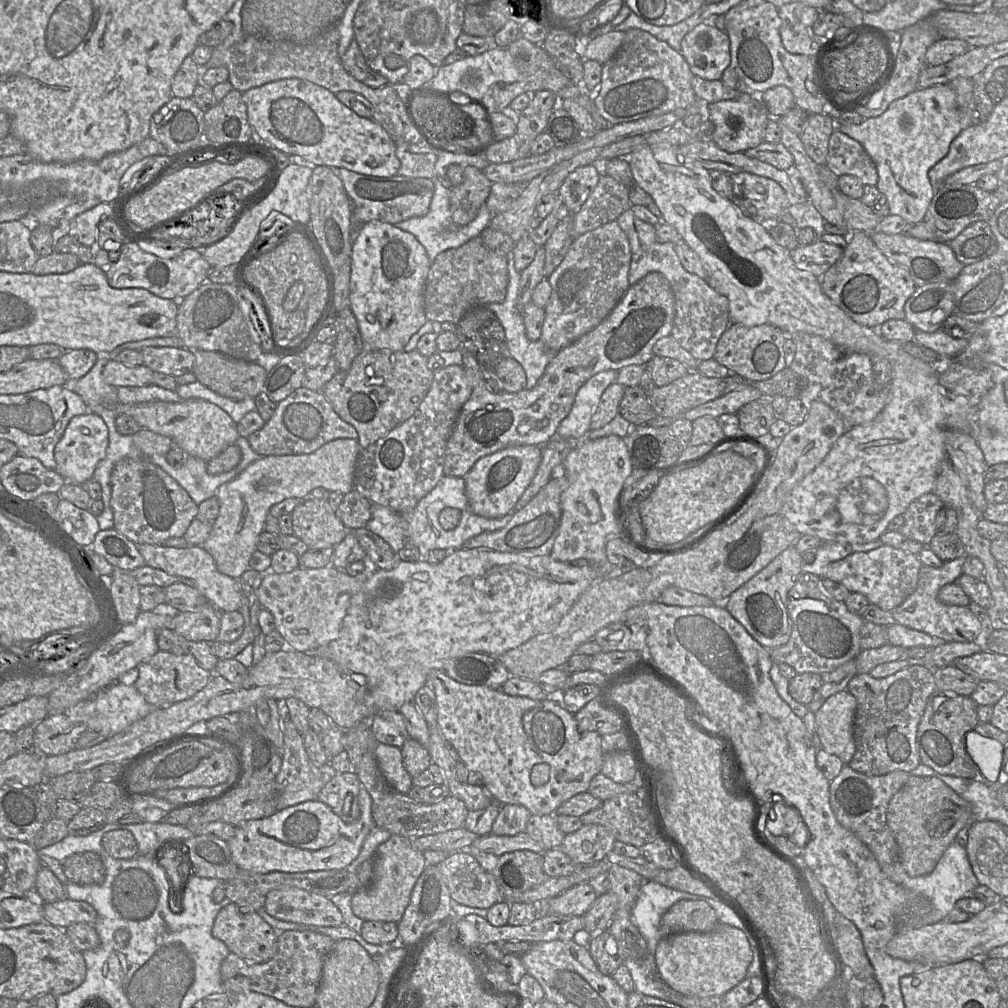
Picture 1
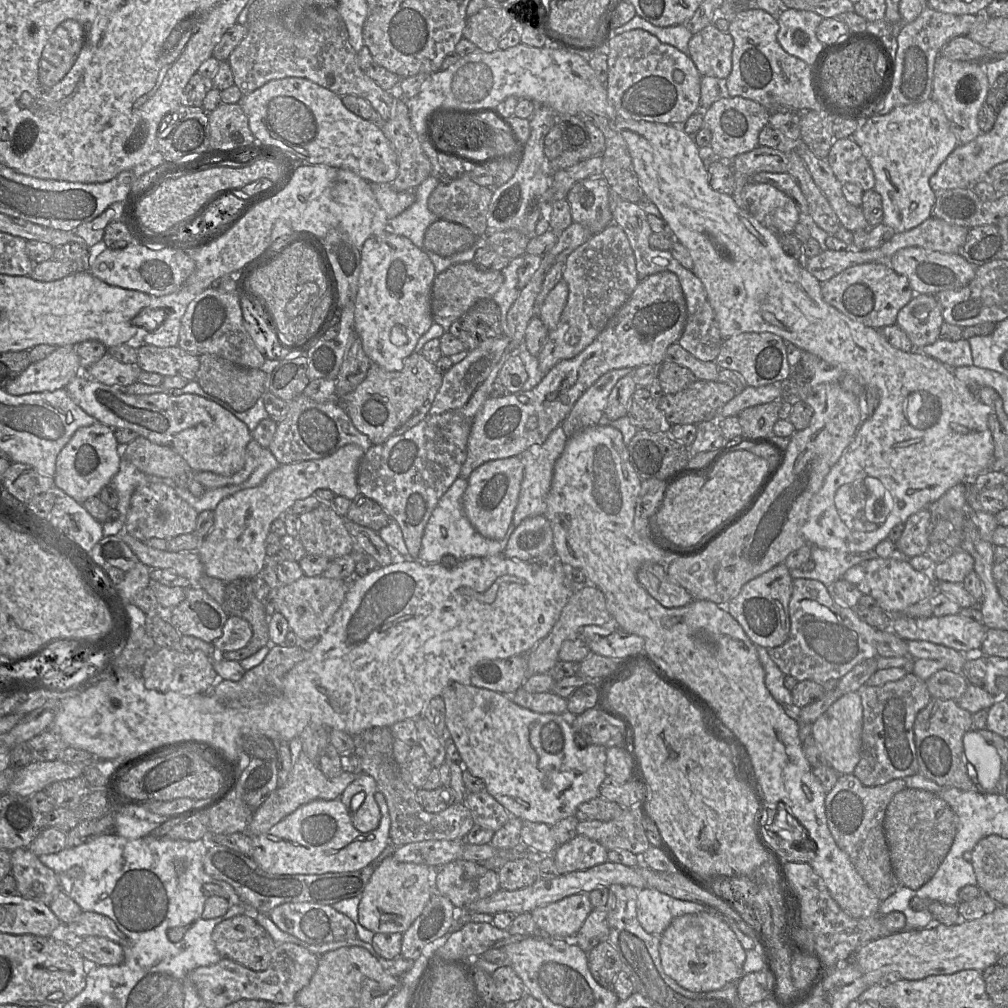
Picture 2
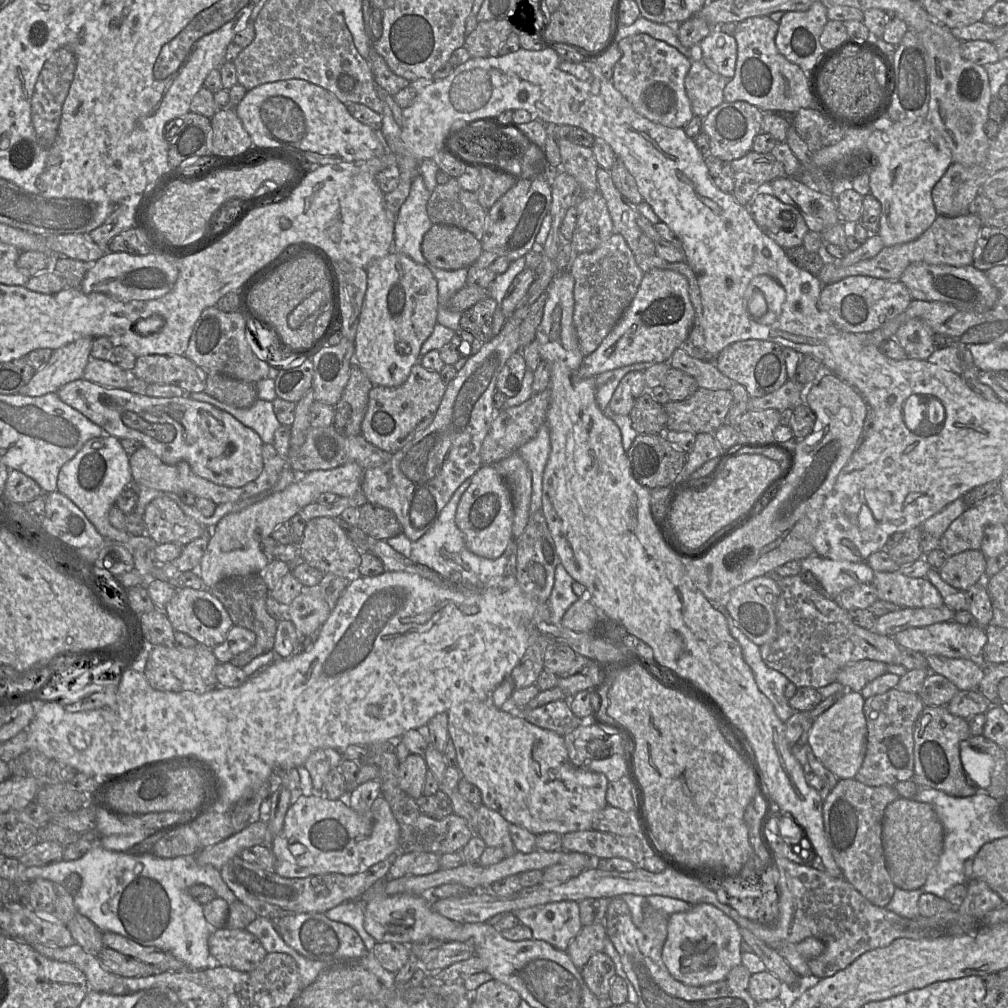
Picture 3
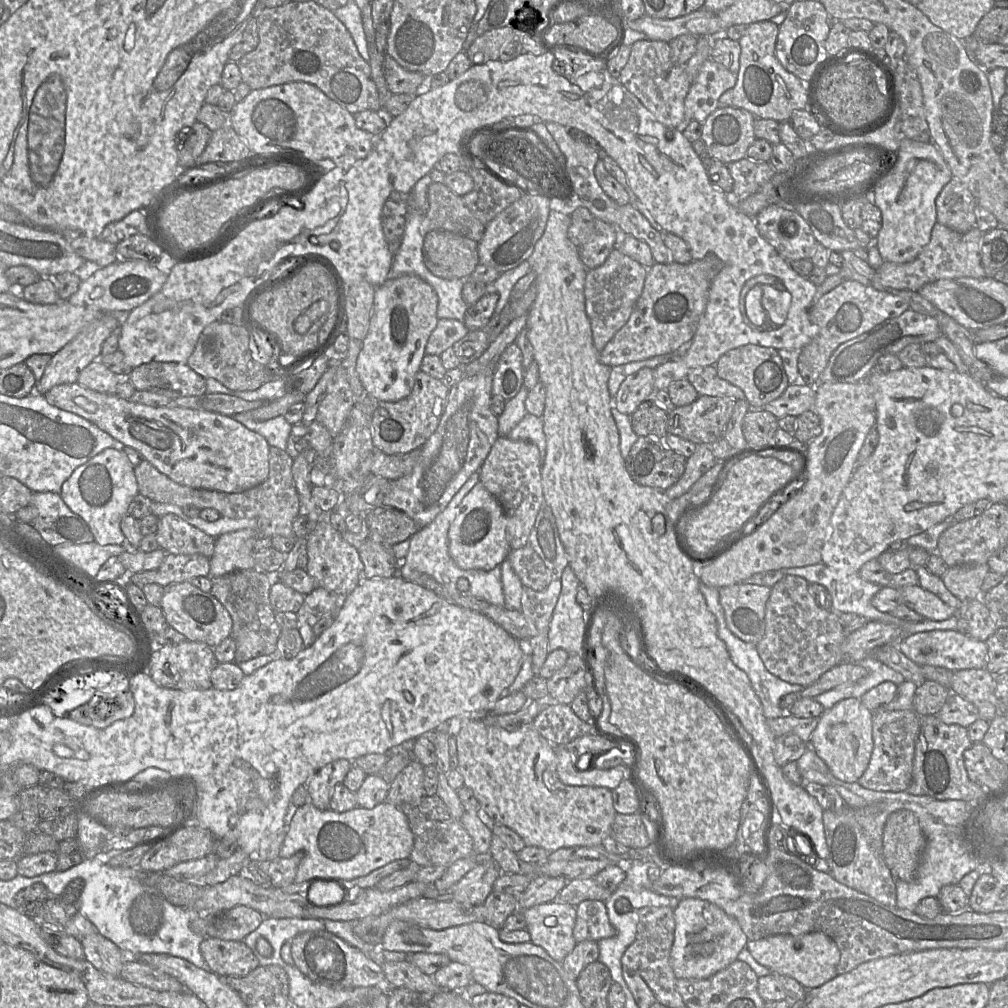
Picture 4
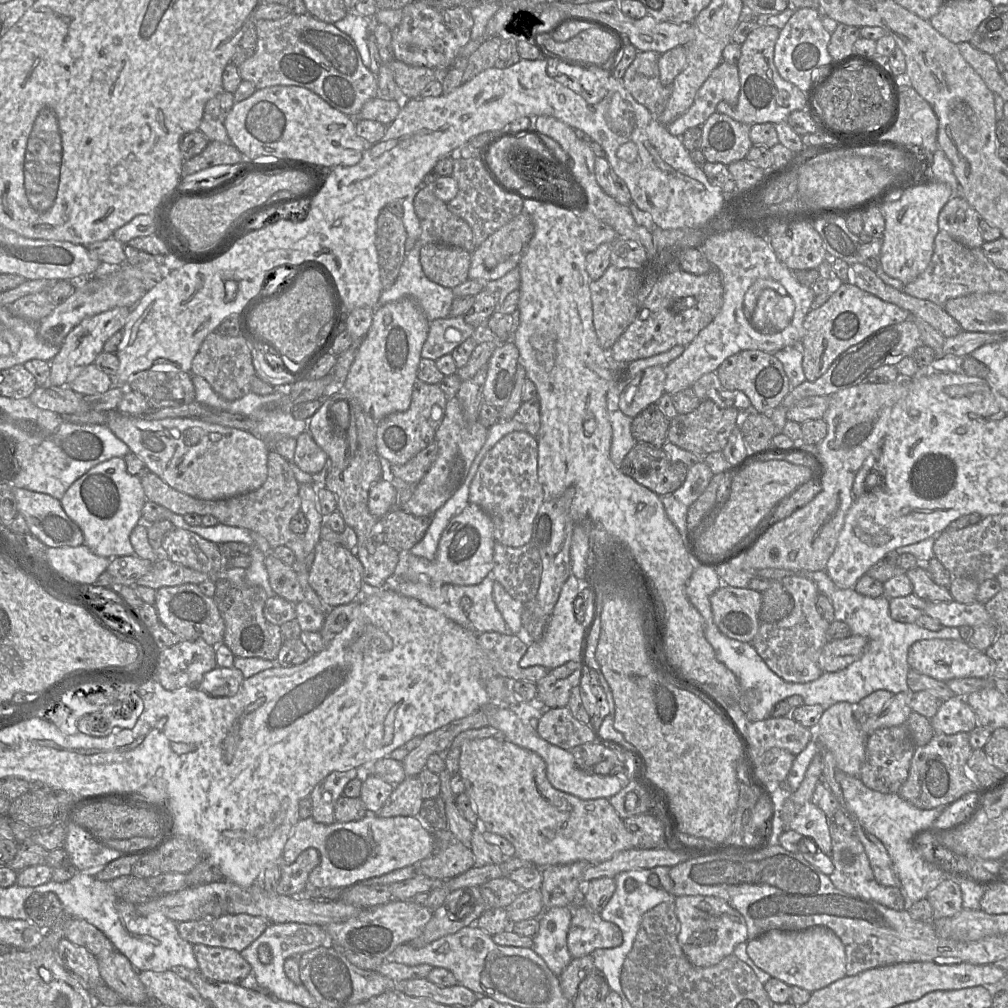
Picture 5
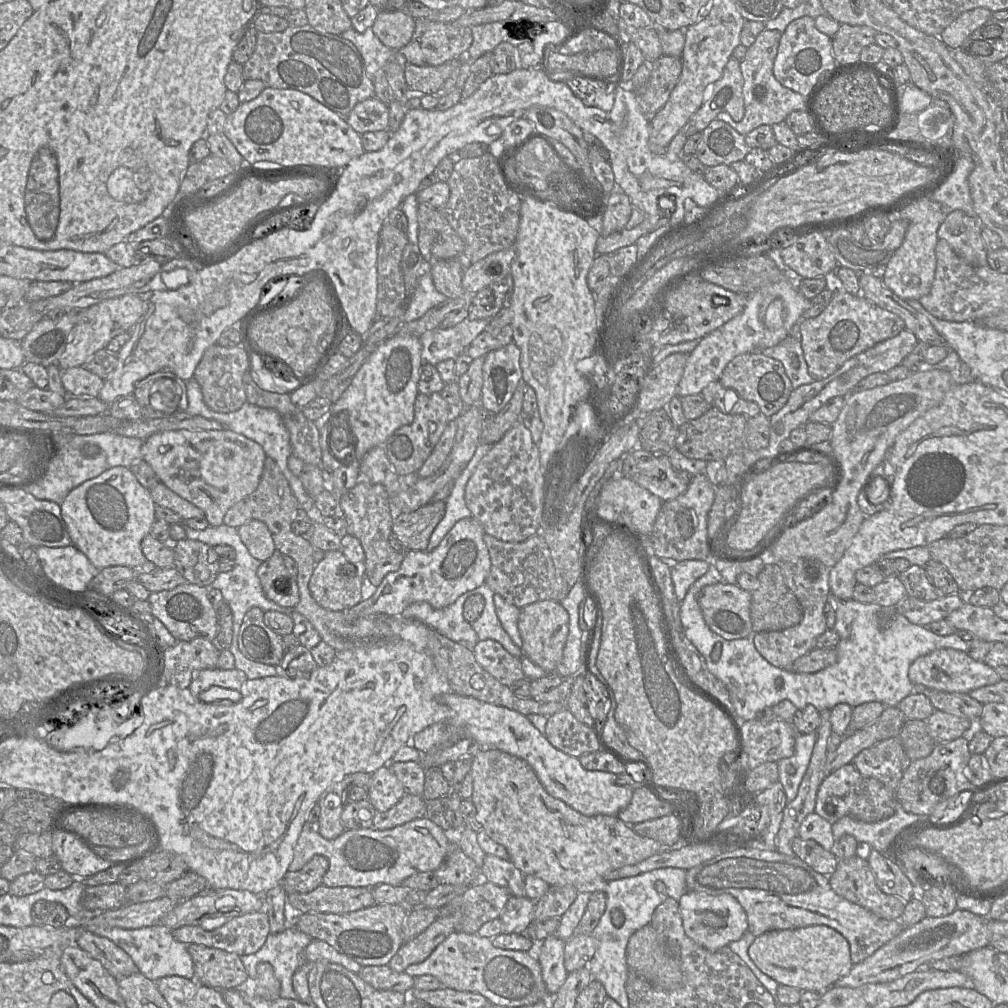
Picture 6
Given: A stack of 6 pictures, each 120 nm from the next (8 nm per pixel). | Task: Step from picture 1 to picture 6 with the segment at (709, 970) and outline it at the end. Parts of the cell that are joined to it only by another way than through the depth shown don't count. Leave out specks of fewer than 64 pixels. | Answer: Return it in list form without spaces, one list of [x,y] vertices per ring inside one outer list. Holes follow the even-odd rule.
[[[687,892],[678,901],[678,906],[686,935],[709,951],[728,946],[748,931],[746,912],[729,894],[709,895],[703,892]]]

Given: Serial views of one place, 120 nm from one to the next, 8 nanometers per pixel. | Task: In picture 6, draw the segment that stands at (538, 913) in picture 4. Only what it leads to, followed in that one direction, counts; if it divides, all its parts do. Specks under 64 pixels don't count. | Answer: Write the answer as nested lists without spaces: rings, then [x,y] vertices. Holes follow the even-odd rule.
[[[555,934],[545,938],[535,950],[535,956],[540,963],[543,981],[550,997],[558,992],[568,975],[564,966],[564,951],[565,941]]]

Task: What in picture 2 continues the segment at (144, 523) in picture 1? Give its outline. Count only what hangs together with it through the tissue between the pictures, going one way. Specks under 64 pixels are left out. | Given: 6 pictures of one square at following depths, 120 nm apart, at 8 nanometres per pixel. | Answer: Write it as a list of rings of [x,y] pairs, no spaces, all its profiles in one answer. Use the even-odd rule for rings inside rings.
[[[150,483],[138,486],[134,491],[125,520],[125,531],[145,542],[151,538],[170,540],[182,534],[193,533],[198,513],[180,498],[173,488],[164,483]]]

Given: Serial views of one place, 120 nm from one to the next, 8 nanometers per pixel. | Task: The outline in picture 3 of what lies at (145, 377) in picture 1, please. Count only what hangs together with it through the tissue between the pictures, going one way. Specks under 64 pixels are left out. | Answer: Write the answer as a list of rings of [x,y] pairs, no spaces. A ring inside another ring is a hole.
[[[91,358],[86,365],[82,378],[104,387],[126,389],[130,373],[108,360]]]

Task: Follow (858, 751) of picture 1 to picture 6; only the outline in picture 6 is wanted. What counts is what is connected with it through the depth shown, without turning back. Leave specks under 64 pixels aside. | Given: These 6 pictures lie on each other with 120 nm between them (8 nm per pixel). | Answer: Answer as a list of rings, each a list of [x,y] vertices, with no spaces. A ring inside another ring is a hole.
[[[897,736],[862,750],[854,757],[852,763],[863,776],[875,778],[896,792],[911,762]]]

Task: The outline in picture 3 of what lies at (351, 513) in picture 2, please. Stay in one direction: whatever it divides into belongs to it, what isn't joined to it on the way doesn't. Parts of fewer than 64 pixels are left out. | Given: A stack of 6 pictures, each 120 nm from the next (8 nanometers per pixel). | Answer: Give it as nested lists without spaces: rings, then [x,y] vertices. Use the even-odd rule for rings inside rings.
[[[366,502],[359,508],[357,527],[376,540],[388,540],[402,533],[402,527],[393,511]]]

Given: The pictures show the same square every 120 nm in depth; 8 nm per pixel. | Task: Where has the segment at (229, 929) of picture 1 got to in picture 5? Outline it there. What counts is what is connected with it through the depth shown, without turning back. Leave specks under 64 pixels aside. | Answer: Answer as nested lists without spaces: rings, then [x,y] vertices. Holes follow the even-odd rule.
[[[195,944],[193,951],[199,970],[209,979],[235,984],[252,979],[251,965],[234,949]]]

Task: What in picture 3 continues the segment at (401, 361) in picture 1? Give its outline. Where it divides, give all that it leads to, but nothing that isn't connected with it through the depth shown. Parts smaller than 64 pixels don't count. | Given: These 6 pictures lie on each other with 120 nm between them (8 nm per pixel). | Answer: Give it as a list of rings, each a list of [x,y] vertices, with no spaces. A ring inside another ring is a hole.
[[[415,364],[408,379],[398,387],[373,386],[369,392],[368,407],[362,421],[362,436],[372,445],[395,453],[409,444],[414,437],[424,431],[433,422],[446,384],[440,374]]]

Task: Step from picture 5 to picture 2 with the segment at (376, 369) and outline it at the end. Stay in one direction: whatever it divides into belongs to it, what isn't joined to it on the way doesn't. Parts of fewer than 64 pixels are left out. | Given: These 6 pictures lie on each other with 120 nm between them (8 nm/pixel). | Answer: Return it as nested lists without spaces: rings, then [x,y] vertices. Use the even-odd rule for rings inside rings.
[[[389,230],[369,237],[360,250],[361,270],[355,301],[355,331],[371,362],[387,371],[402,370],[405,360],[415,352],[420,338],[435,323],[431,299],[437,273],[427,251],[429,250],[420,249],[408,238]]]

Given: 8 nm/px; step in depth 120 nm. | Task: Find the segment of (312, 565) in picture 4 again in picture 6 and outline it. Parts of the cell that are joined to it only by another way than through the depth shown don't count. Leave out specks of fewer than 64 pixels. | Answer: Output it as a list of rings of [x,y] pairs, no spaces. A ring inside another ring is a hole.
[[[340,550],[328,551],[316,564],[309,588],[314,600],[323,608],[332,611],[347,611],[374,594],[376,588],[364,586],[365,563],[353,564]]]

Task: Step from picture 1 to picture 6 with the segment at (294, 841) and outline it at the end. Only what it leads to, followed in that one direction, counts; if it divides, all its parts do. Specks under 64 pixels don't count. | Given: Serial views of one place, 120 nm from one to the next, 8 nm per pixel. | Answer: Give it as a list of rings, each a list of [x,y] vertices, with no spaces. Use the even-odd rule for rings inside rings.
[[[426,817],[417,818],[387,830],[374,828],[345,830],[335,839],[328,840],[313,825],[304,826],[294,848],[289,871],[300,870],[315,855],[328,859],[329,867],[322,879],[327,887],[367,887],[379,884],[400,886],[403,881],[419,872],[434,872],[445,860],[452,835]]]

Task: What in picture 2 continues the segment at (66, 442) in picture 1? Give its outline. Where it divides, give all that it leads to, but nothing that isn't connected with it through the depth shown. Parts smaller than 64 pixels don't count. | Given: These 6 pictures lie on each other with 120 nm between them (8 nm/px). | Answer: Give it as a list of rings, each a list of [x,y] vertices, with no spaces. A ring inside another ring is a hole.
[[[100,422],[81,427],[57,457],[55,485],[76,502],[83,504],[87,499],[98,496],[101,489],[110,484],[119,471],[122,457],[123,448],[120,447],[113,429]]]

